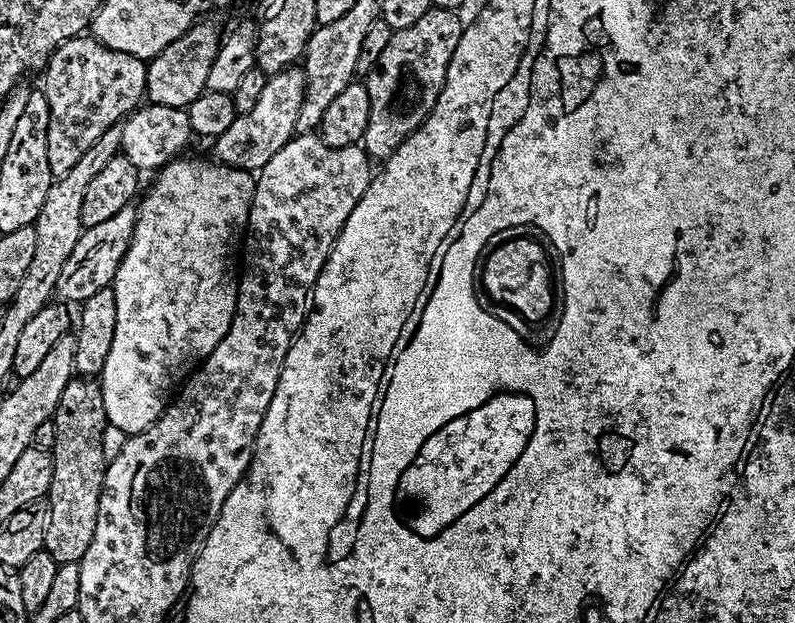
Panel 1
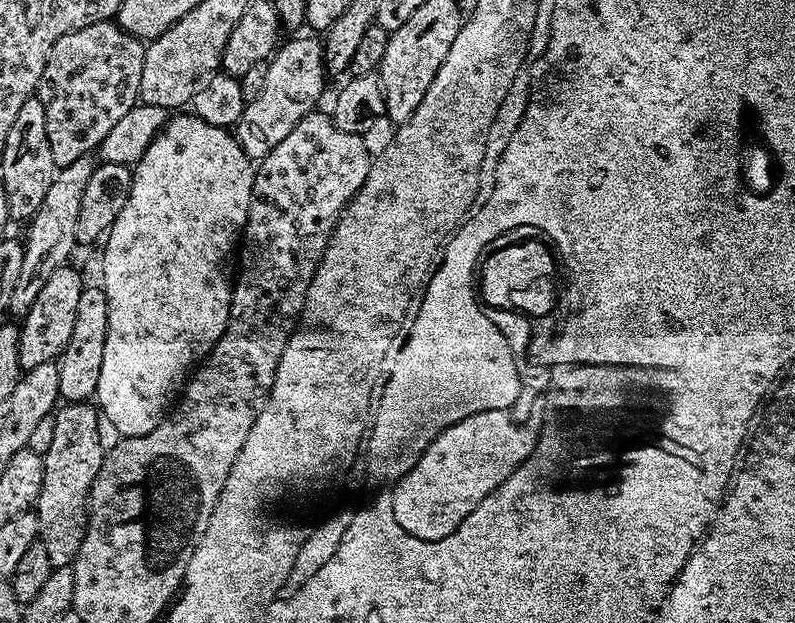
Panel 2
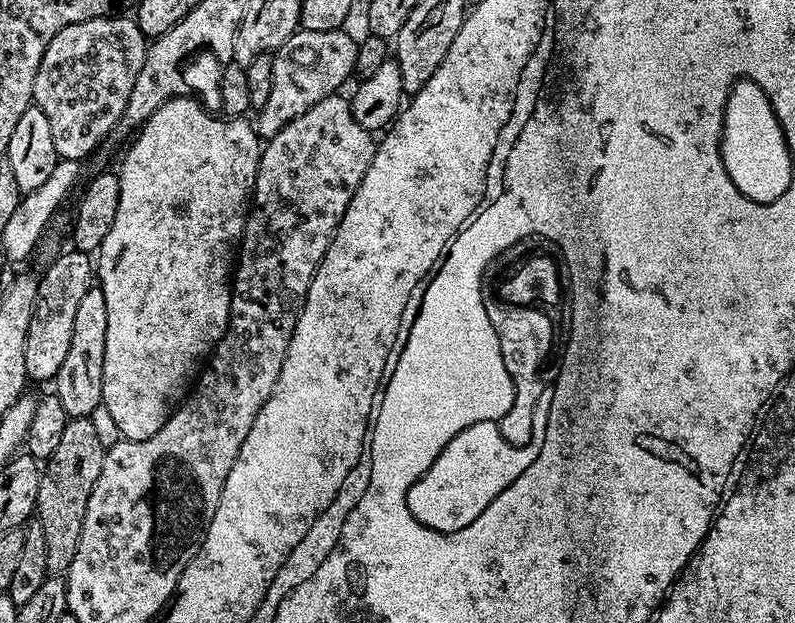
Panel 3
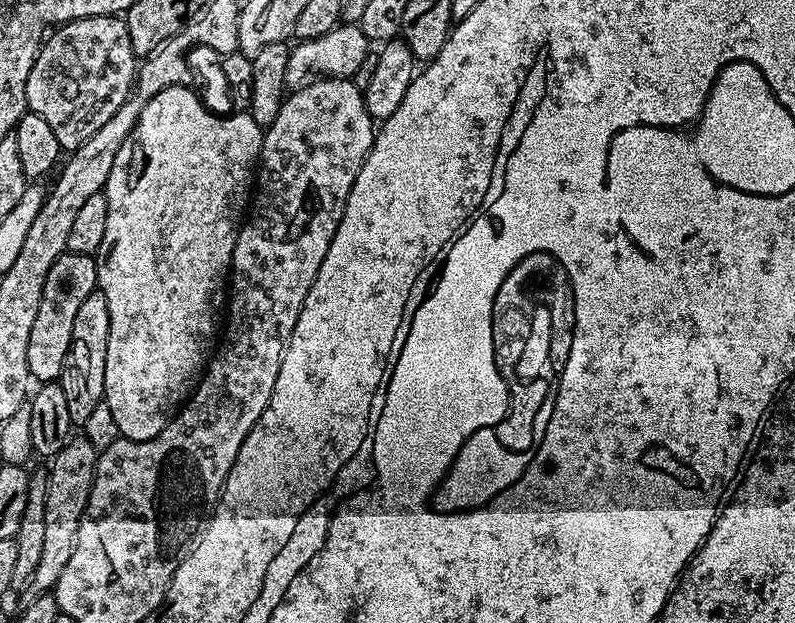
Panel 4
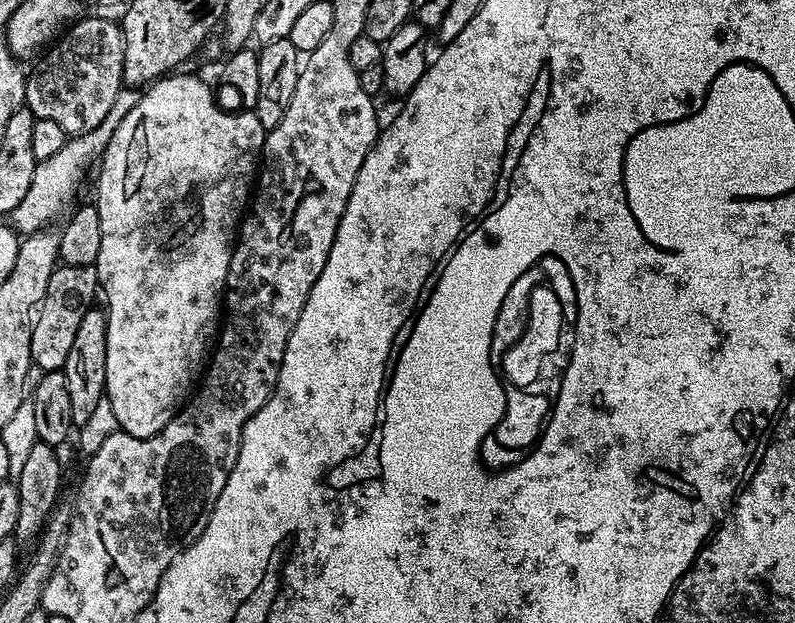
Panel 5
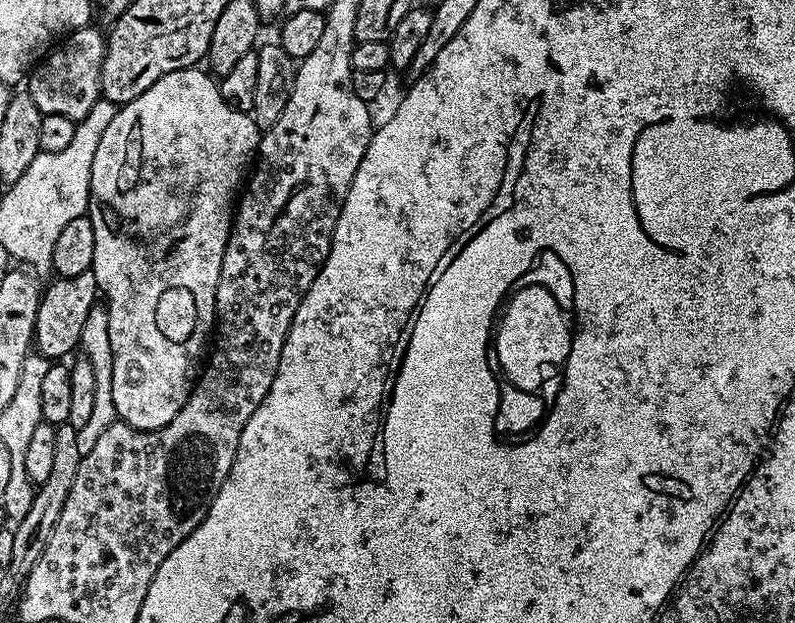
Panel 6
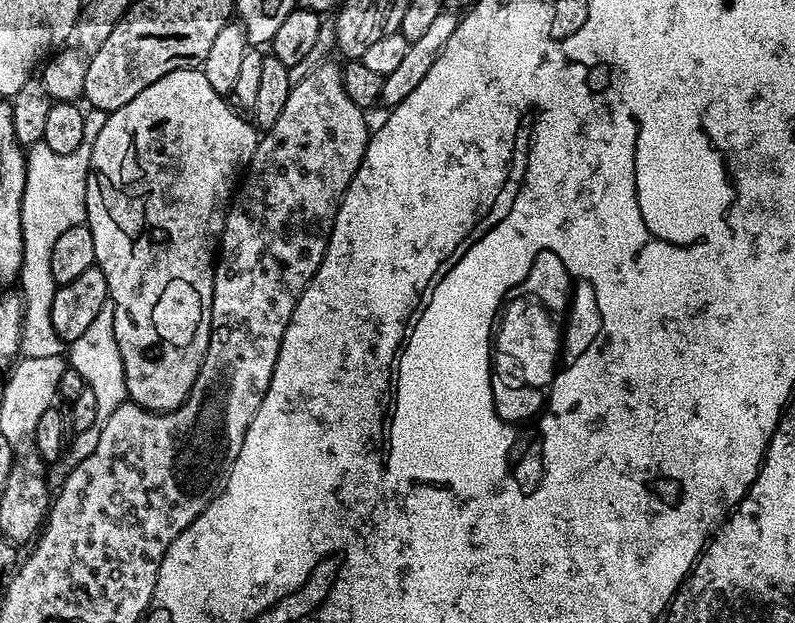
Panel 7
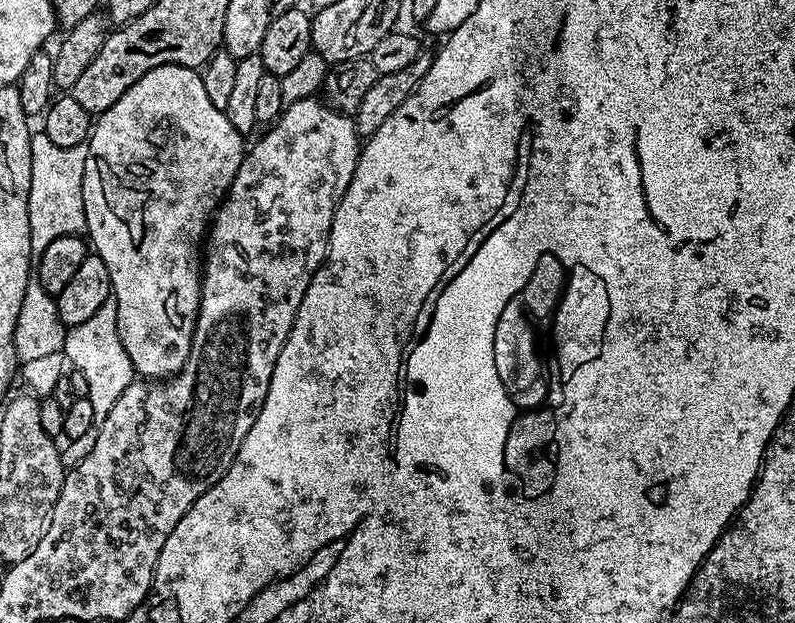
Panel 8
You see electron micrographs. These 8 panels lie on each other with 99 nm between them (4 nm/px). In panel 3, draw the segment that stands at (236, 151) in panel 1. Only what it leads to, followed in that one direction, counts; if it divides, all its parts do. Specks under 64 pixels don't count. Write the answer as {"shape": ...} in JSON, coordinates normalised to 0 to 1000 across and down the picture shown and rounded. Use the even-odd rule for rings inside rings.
{"shape":[[[375,48],[348,77],[342,90],[342,132],[340,157],[335,157],[335,170],[321,181],[319,204],[330,222],[341,222],[355,209],[375,183],[385,183],[390,170],[405,164],[405,157],[429,146],[428,140],[436,132],[447,112],[449,66],[436,58],[436,50],[420,48]]]}

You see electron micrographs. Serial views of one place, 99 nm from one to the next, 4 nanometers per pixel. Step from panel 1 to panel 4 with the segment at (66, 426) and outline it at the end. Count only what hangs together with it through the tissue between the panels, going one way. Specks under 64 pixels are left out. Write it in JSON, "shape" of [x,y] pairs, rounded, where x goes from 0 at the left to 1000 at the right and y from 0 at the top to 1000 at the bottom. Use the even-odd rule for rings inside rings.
{"shape":[[[96,697],[73,722],[59,746],[60,778],[58,780],[58,846],[55,854],[53,891],[43,921],[28,945],[29,961],[38,965],[45,957],[64,952],[70,942],[73,928],[78,928],[78,915],[83,915],[83,902],[88,902],[88,889],[93,889],[98,844],[103,838],[103,825],[111,811],[113,787],[118,780],[123,724],[104,697]]]}

